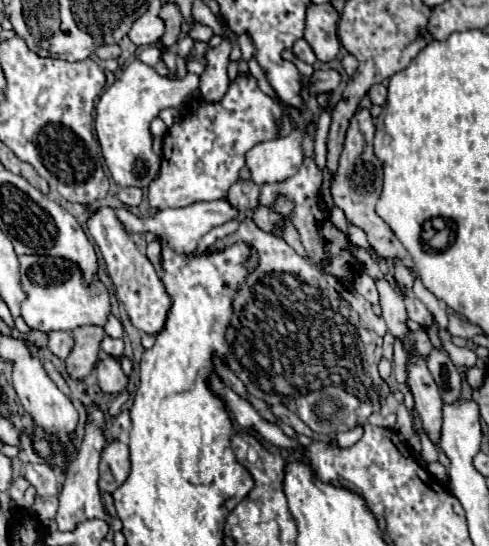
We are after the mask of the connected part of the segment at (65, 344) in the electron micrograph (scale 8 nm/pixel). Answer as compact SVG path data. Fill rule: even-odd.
M52 331L52 333L48 333L48 335L50 335L50 339L48 339L48 345L46 345L46 347L48 347L54 355L58 355L60 359L66 359L68 353L72 351L72 345L74 345L72 335L66 333L66 331Z

